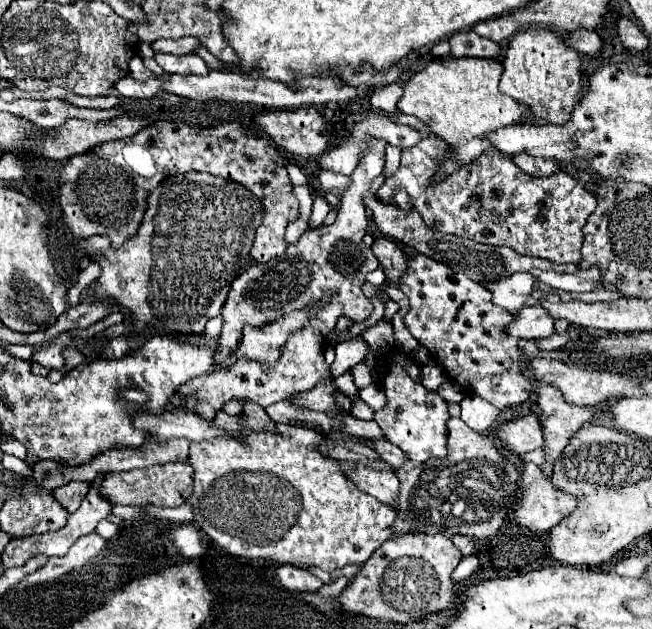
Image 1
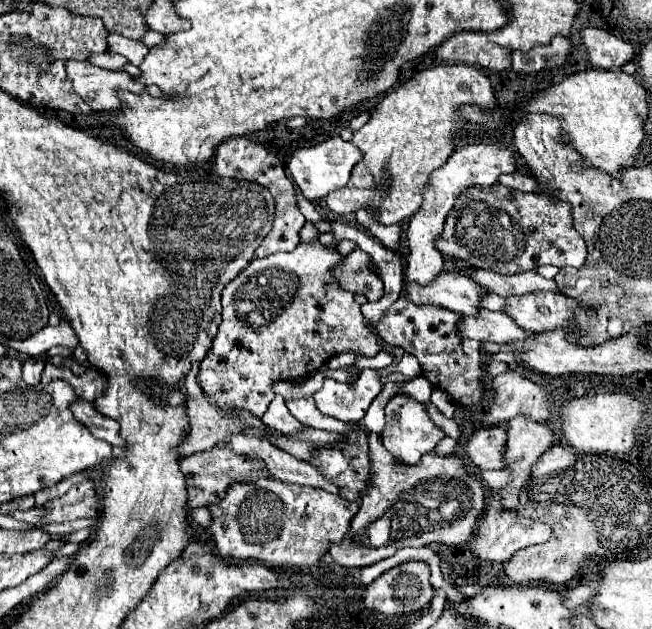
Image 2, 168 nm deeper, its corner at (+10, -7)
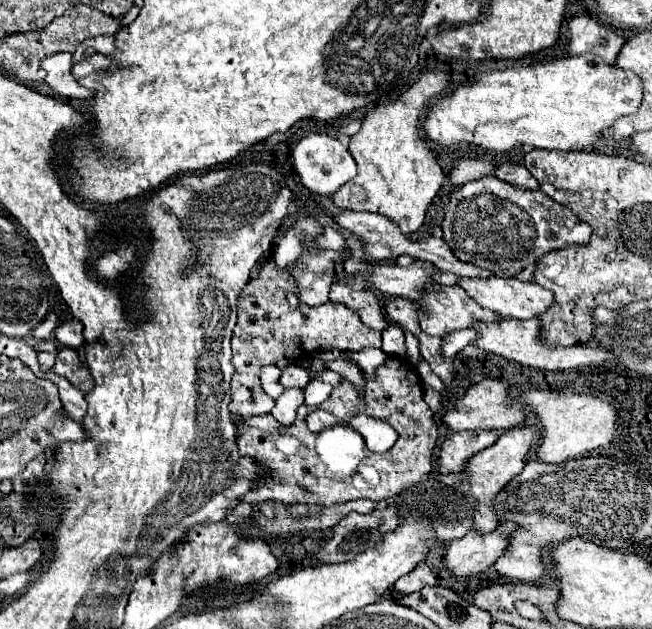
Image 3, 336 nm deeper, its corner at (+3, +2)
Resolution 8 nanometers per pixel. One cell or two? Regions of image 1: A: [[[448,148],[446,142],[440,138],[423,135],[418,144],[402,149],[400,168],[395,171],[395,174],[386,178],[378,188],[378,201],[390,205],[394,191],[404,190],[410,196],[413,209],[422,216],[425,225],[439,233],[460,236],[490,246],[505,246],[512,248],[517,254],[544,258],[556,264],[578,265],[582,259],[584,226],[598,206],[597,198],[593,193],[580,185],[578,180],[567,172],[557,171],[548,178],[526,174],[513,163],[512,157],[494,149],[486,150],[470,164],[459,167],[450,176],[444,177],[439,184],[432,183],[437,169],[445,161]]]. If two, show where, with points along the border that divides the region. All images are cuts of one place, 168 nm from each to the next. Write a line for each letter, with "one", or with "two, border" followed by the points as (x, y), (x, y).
A: one

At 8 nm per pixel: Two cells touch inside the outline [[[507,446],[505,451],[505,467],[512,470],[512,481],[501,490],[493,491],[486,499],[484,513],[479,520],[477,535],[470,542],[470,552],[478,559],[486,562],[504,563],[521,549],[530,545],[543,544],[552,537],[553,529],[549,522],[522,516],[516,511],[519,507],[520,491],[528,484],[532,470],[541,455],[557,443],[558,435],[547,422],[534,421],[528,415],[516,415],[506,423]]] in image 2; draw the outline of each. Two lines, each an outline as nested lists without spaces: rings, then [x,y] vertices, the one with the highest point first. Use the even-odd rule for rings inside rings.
[[[516,415],[506,423],[507,446],[505,451],[505,467],[512,470],[512,481],[508,485],[504,485],[501,490],[496,491],[502,501],[504,509],[516,510],[519,507],[520,491],[528,484],[532,476],[532,470],[537,461],[540,461],[541,455],[548,451],[553,444],[557,443],[558,435],[547,422],[534,421],[528,415]]]
[[[493,491],[486,499],[484,513],[479,520],[477,535],[470,542],[470,552],[486,562],[504,563],[521,549],[530,545],[543,544],[552,537],[553,529],[549,522],[522,516],[513,509],[504,509],[500,496]]]

